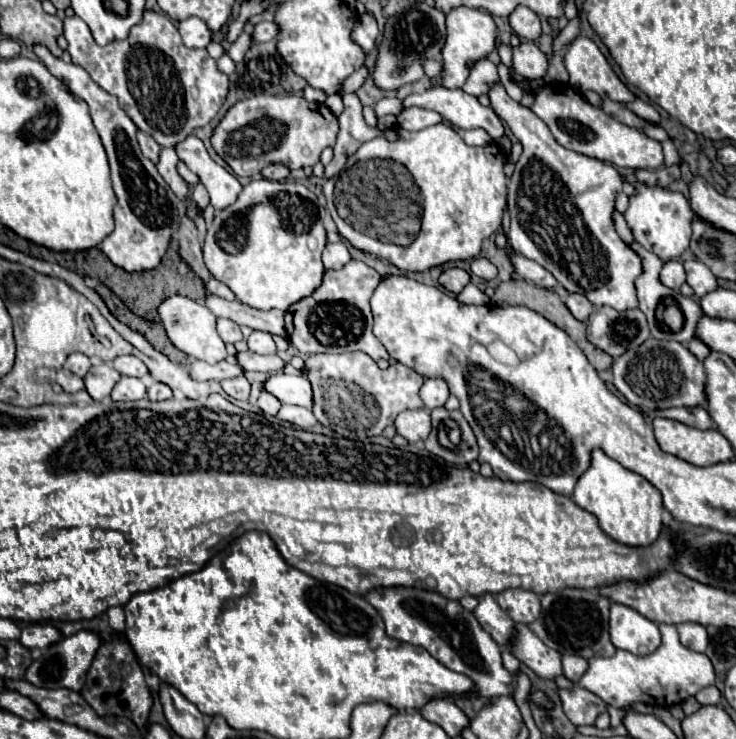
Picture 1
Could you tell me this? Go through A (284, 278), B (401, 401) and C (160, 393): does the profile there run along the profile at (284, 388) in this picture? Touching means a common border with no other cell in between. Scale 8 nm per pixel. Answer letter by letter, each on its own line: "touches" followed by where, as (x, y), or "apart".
A: apart
B: touches (312, 391)
C: apart

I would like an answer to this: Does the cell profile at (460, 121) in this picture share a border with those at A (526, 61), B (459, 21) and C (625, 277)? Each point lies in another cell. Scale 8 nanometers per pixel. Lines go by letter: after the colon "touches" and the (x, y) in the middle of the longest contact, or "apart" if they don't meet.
A: apart
B: touches (446, 86)
C: touches (497, 115)

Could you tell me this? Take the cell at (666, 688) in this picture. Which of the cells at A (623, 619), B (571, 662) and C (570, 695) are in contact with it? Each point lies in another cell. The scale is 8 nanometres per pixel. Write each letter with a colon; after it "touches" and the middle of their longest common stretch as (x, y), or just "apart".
A: touches (649, 652)
B: touches (584, 673)
C: touches (593, 693)

